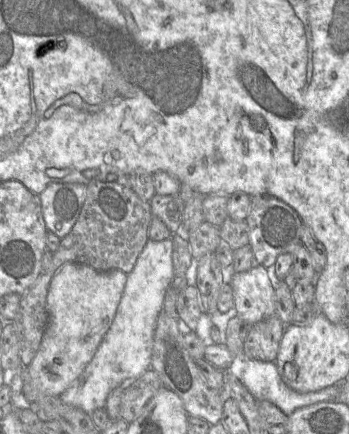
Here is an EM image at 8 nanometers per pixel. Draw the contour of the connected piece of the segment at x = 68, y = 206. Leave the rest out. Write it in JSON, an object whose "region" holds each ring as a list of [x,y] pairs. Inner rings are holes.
{"region":[[[51,183],[40,194],[43,219],[48,232],[60,239],[72,229],[80,215],[86,195],[86,184]]]}

